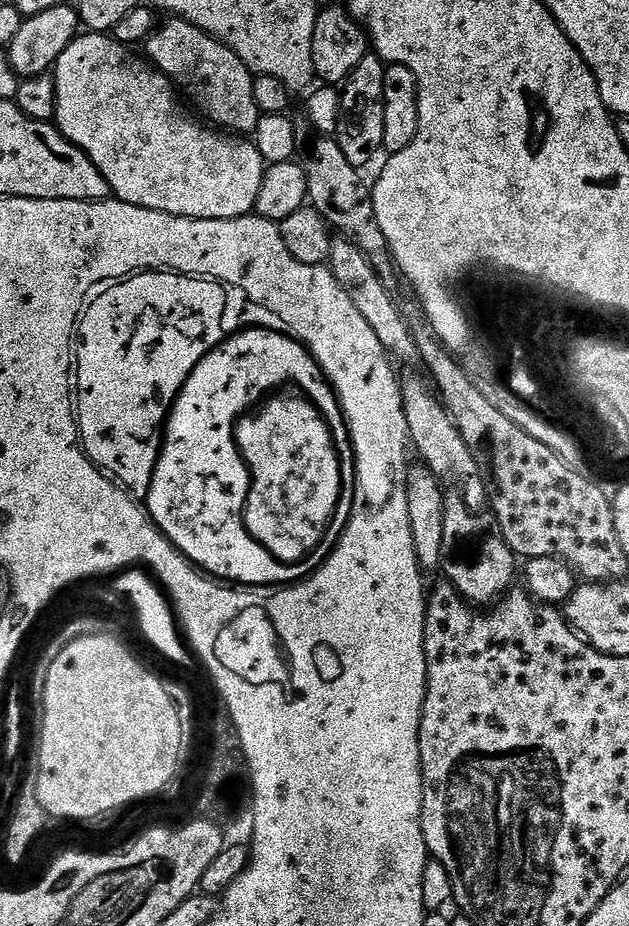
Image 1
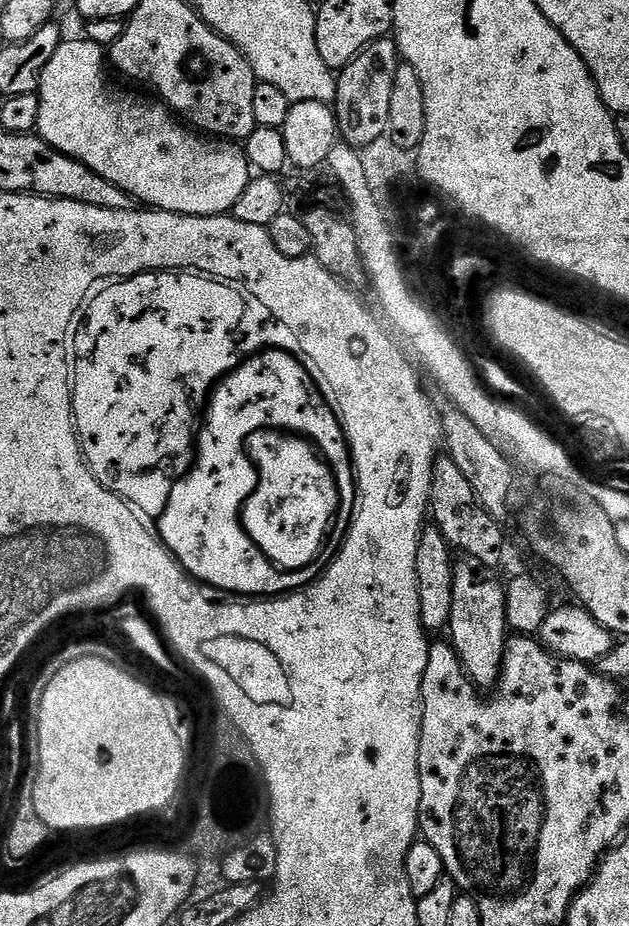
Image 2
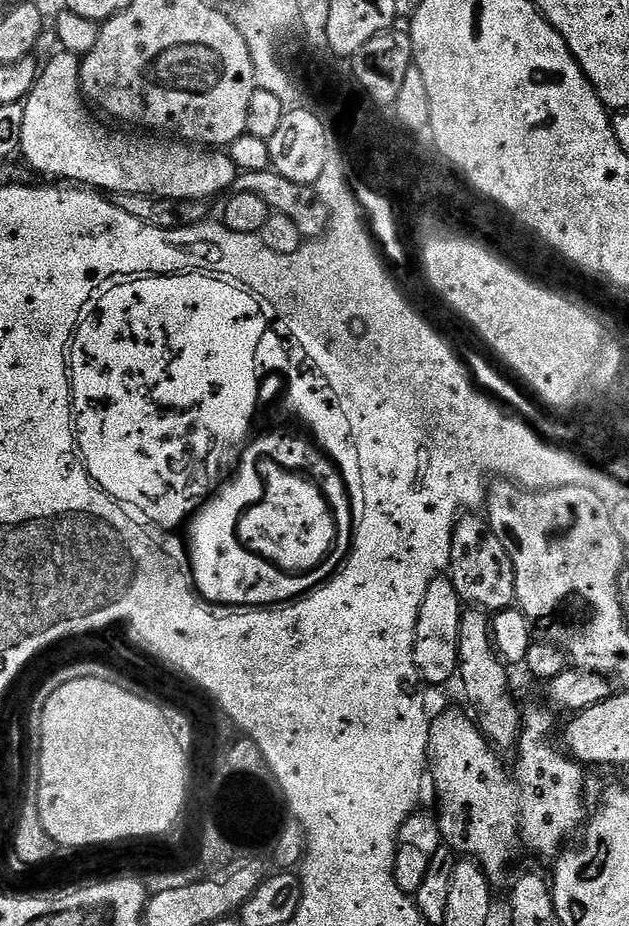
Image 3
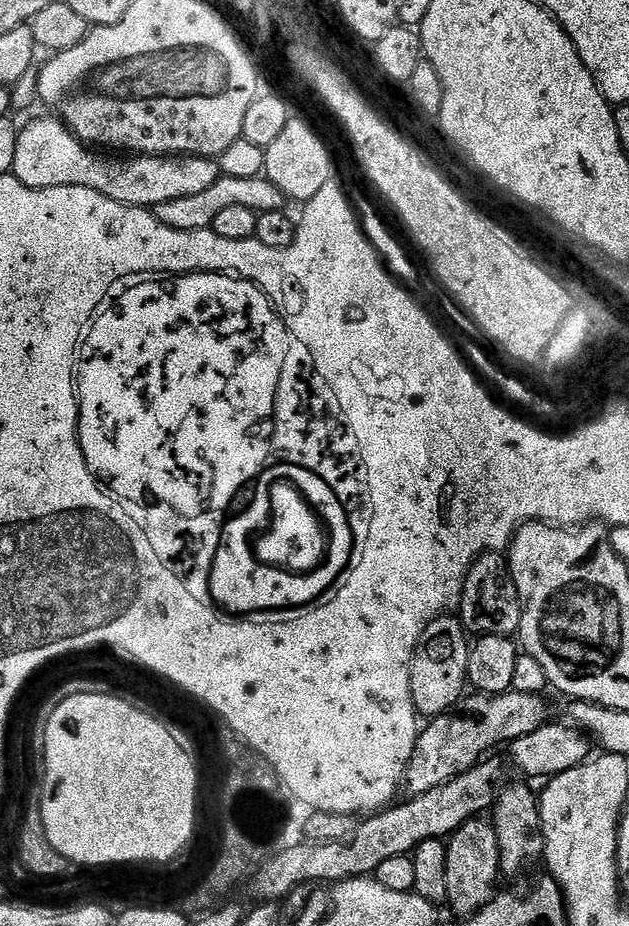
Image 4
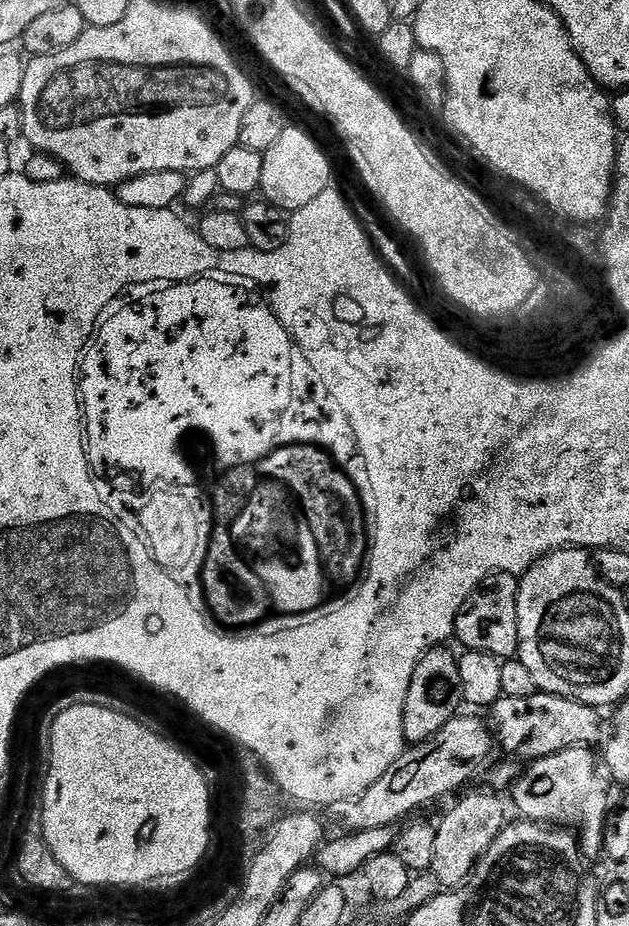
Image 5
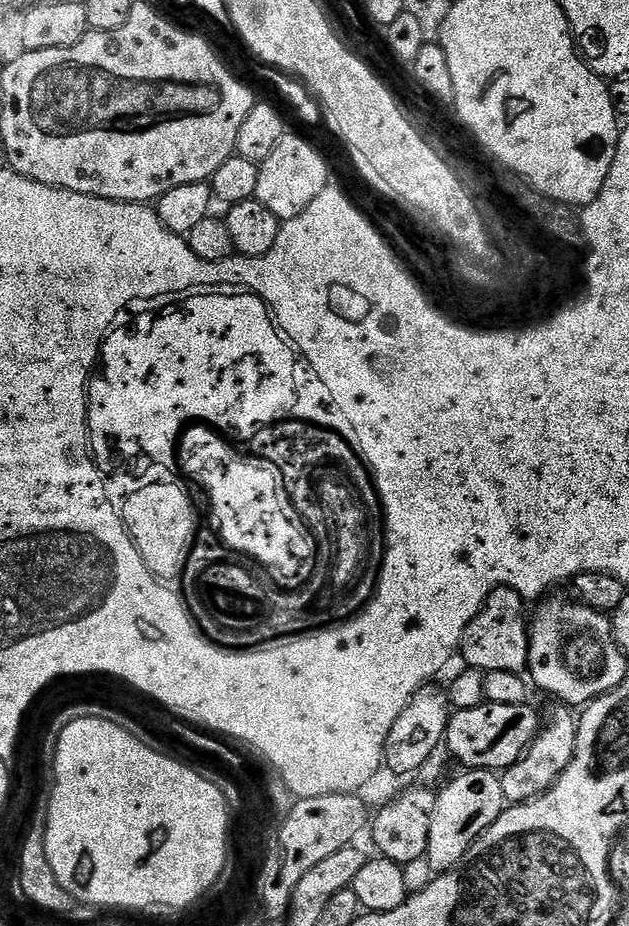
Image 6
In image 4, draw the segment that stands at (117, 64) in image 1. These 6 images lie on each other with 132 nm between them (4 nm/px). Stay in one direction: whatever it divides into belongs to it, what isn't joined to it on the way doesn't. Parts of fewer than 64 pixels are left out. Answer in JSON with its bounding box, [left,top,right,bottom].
[11,118,221,209]

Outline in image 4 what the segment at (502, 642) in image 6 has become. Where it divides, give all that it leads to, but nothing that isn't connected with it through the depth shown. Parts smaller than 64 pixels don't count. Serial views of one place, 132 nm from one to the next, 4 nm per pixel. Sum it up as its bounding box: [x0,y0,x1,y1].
[458,552,522,637]

